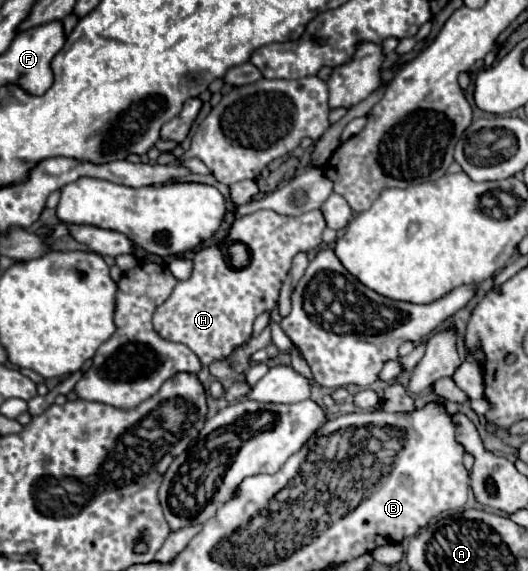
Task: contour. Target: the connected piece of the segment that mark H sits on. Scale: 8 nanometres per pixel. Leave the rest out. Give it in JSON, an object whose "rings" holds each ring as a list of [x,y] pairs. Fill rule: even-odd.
{"rings":[[[319,209],[293,219],[277,215],[275,211],[255,211],[237,217],[225,241],[203,247],[193,257],[193,275],[187,281],[179,281],[171,297],[157,307],[153,313],[155,331],[167,341],[187,345],[203,365],[227,357],[251,337],[251,327],[257,315],[275,307],[295,253],[307,253],[319,247],[325,227],[327,223]],[[227,243],[243,243],[249,249],[247,267],[235,269],[229,265],[225,253]]]}

